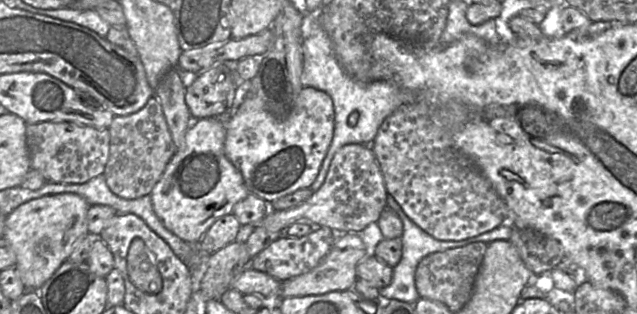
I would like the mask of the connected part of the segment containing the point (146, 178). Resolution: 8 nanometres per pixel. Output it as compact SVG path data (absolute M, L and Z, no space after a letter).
M153 96L138 112L127 116L115 116L108 131L110 153L103 174L107 186L122 199L133 200L150 195L176 153L161 103Z

